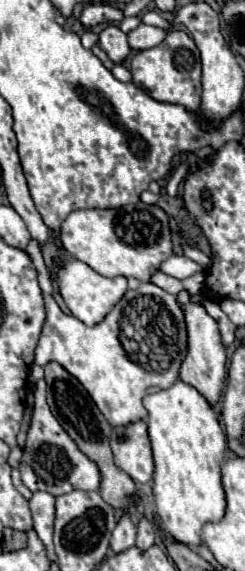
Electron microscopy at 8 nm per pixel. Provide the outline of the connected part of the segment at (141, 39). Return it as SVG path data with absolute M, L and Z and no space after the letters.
M139 24L135 30L131 30L127 34L129 38L129 46L133 50L147 50L153 48L155 44L161 44L165 38L165 30L157 28L157 26L147 26L147 24Z

